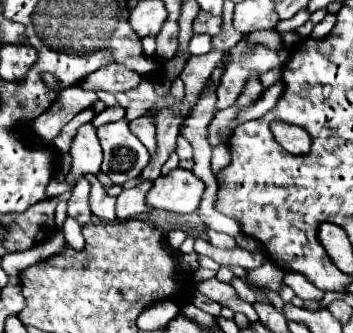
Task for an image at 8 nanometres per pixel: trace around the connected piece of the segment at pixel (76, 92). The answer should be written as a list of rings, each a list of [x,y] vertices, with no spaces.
[[[80,86],[64,88],[58,94],[56,102],[44,114],[32,120],[32,128],[40,137],[52,142],[64,124],[68,124],[76,114],[80,114],[80,110],[92,108],[96,98],[98,96],[94,92],[86,92]]]

